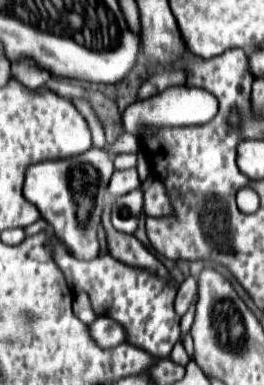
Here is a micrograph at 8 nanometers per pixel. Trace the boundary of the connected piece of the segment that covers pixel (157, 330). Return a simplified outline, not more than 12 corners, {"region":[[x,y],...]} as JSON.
{"region":[[102,253],[54,259],[96,315],[164,359],[180,339],[176,285]]}

